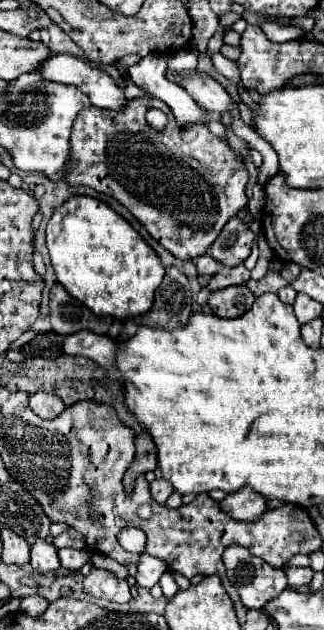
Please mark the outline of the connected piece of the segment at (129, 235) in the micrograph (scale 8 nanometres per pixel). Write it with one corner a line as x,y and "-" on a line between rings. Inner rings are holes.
74,196
56,208
46,226
46,246
58,282
96,316
136,318
146,314
154,302
154,292
164,278
164,266
144,238
110,206
90,196

